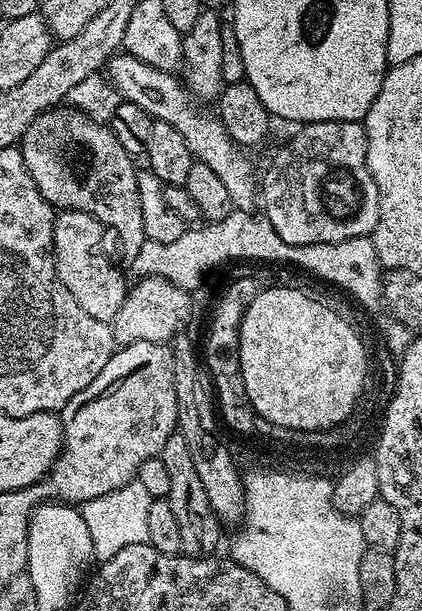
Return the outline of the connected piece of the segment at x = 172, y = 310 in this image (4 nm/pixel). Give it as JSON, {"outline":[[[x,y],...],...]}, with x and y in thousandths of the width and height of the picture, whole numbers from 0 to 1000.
{"outline":[[[351,450],[329,455],[325,462],[308,478],[296,478],[265,525],[273,563],[296,565],[332,558],[400,563],[434,540],[431,527],[450,516],[453,478],[431,468],[408,466],[408,460],[382,457],[374,450]]]}

